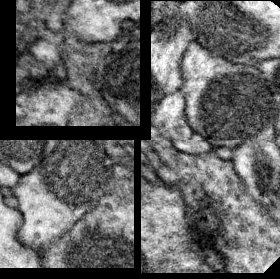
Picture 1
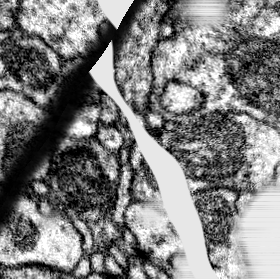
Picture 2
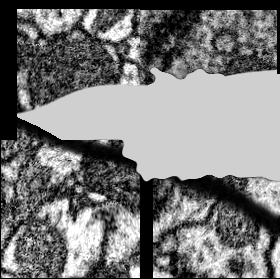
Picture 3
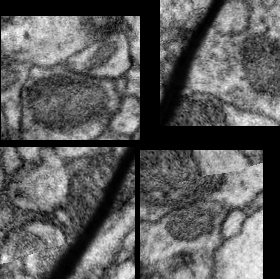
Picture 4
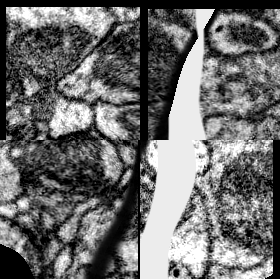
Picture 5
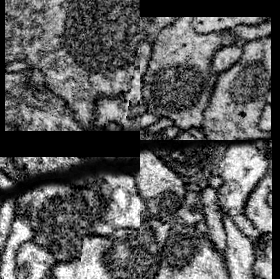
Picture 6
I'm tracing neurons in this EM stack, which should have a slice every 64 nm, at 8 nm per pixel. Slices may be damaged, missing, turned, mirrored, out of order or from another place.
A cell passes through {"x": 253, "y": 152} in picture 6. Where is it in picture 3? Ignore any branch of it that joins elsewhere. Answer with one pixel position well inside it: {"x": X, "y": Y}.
{"x": 46, "y": 251}

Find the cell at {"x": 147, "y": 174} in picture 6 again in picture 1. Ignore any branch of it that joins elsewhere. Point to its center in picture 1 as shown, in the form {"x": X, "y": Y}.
{"x": 163, "y": 64}

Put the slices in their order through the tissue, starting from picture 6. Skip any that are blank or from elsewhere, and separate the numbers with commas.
6, 5, 2, 1, 3, 4

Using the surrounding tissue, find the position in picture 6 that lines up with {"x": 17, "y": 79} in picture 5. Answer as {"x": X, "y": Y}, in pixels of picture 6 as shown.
{"x": 166, "y": 246}

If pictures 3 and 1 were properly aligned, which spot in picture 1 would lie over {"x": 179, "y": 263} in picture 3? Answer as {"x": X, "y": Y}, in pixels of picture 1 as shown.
{"x": 53, "y": 82}

